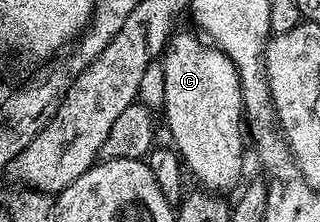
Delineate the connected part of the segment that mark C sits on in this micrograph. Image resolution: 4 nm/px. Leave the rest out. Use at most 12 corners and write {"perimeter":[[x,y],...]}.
{"perimeter":[[190,31],[162,55],[171,145],[208,192],[244,170],[240,76]]}

